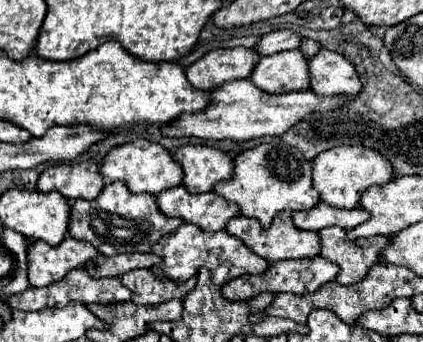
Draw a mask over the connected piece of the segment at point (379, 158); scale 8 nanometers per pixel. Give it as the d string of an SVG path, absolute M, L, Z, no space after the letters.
M335 146L313 160L313 186L325 204L337 208L357 208L361 194L371 186L393 180L393 164L377 150L365 146Z

